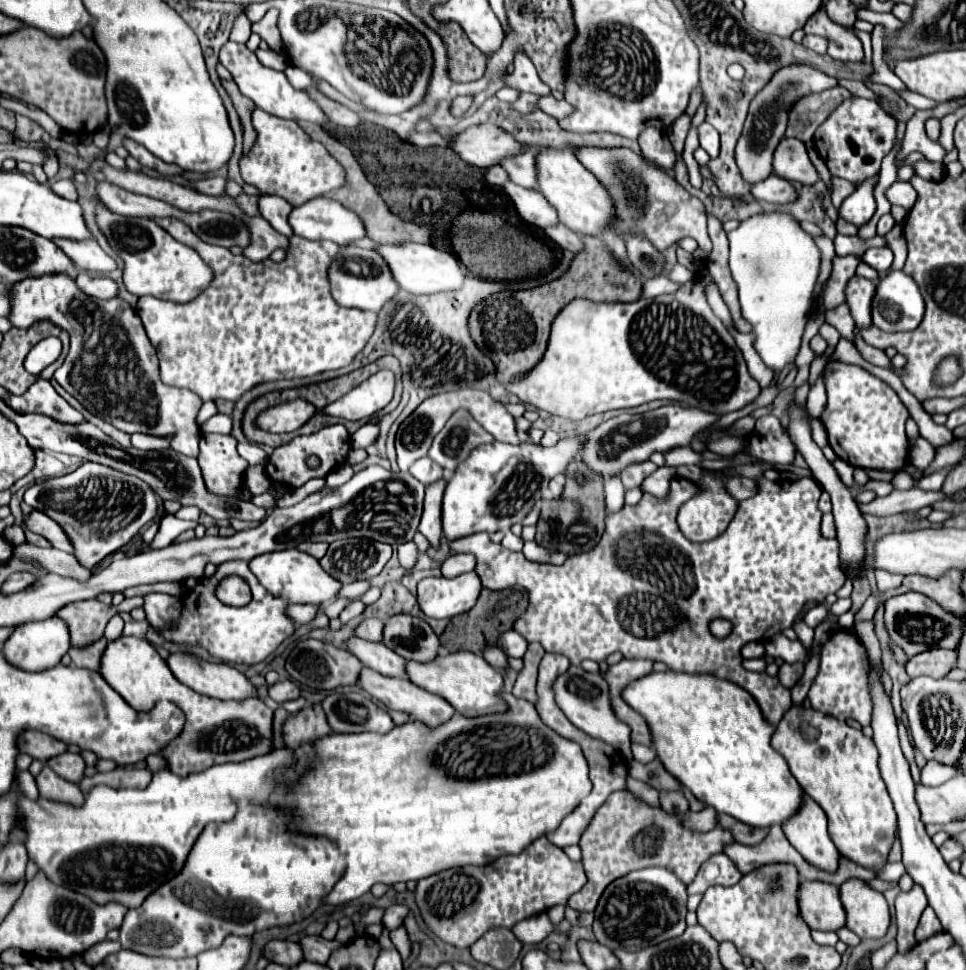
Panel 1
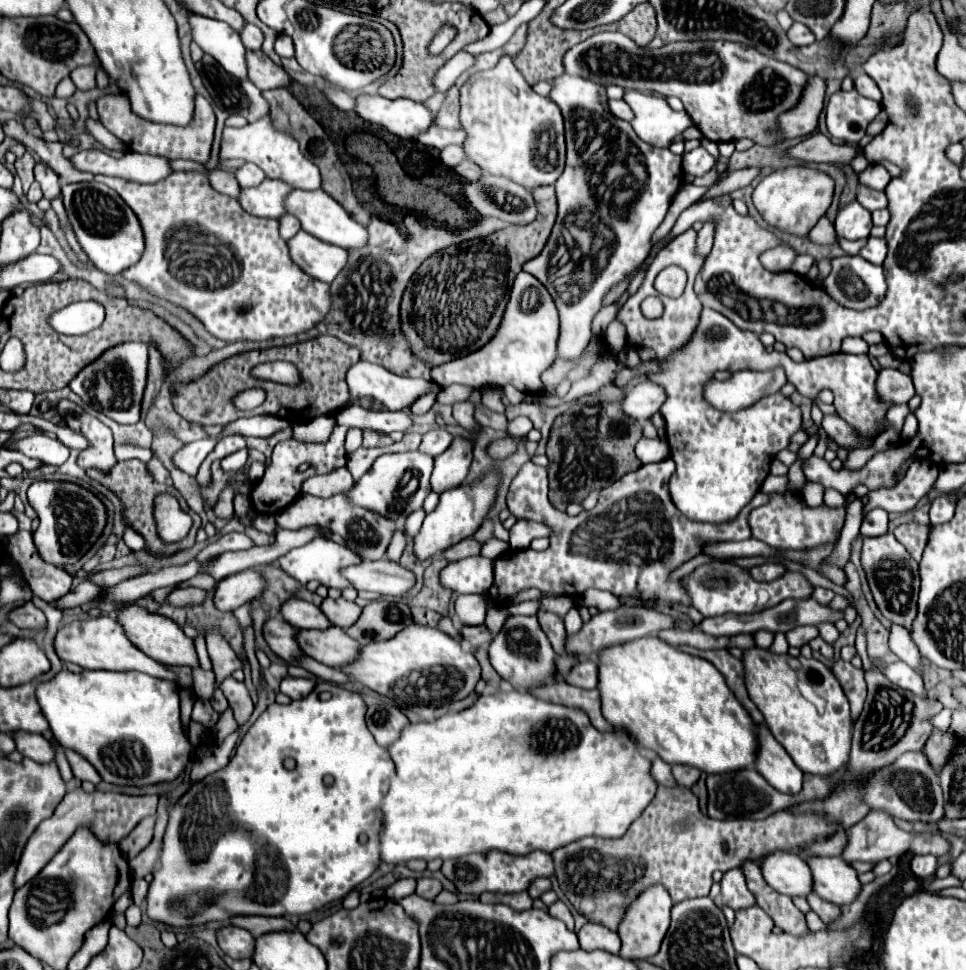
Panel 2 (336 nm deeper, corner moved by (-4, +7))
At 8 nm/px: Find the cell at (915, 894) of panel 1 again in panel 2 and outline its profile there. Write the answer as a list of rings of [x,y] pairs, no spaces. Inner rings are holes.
[[[914,856],[912,858],[912,872],[916,872],[918,878],[928,878],[936,872],[936,856]]]

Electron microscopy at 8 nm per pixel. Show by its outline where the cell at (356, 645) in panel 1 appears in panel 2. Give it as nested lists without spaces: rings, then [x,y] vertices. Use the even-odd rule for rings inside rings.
[[[288,598],[280,606],[282,618],[292,624],[294,628],[328,628],[332,626],[328,620],[324,620],[324,614],[318,606],[312,602],[306,602],[302,598]]]

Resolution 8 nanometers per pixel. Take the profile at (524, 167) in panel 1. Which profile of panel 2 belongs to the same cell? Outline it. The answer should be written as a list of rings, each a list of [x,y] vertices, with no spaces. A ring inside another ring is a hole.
[[[458,110],[458,128],[438,128],[438,126],[430,126],[428,132],[420,132],[416,136],[416,140],[424,146],[430,146],[430,148],[444,148],[448,144],[462,144],[464,142],[464,131],[460,128],[459,121],[460,110]]]

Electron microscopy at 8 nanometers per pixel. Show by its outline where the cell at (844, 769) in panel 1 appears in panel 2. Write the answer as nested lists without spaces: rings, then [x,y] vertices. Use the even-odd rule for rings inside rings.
[[[748,648],[742,654],[742,662],[744,662],[744,684],[748,690],[750,700],[758,706],[758,710],[762,712],[766,726],[770,728],[770,732],[774,734],[774,738],[784,746],[784,750],[790,754],[790,758],[800,766],[800,770],[810,772],[810,774],[822,774],[828,776],[832,772],[836,772],[842,764],[846,764],[850,760],[850,746],[852,746],[852,720],[850,720],[850,704],[836,680],[836,676],[832,674],[832,670],[822,664],[820,660],[814,658],[798,658],[800,660],[800,668],[794,670],[784,654],[774,654],[770,650],[762,650],[762,648]],[[800,680],[810,680],[814,684],[814,690],[820,698],[826,700],[824,706],[824,714],[818,714],[818,710],[802,698],[802,694],[798,692],[798,682]]]

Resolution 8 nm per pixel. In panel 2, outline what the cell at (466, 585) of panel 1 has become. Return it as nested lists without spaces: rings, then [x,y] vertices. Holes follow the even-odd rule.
[[[472,556],[450,562],[440,574],[440,582],[456,594],[486,594],[494,582],[494,560]]]

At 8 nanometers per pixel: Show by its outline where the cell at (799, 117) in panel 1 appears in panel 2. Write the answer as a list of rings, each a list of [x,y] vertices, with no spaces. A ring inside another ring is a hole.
[[[596,32],[576,44],[566,52],[564,68],[572,76],[596,80],[596,84],[618,84],[626,90],[676,96],[704,138],[712,142],[750,138],[762,146],[774,144],[770,128],[776,116],[796,104],[808,80],[804,72],[790,64],[740,42],[692,40],[642,50],[620,32]]]

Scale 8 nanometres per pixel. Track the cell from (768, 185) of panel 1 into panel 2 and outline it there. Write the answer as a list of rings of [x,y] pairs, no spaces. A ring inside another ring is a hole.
[[[788,166],[764,176],[752,192],[752,202],[760,212],[762,220],[772,228],[794,236],[806,236],[830,208],[832,196],[834,180],[826,172],[808,166]]]

